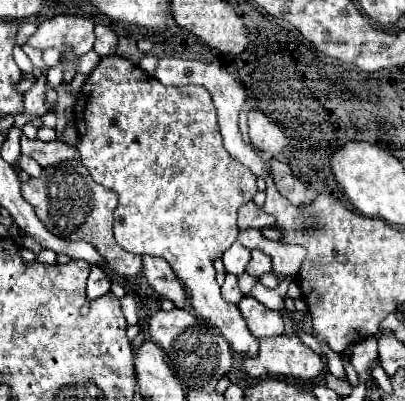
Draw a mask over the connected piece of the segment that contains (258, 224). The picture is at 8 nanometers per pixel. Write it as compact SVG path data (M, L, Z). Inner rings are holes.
M248 202L248 204L240 206L240 210L238 210L238 226L240 226L240 230L244 230L244 228L272 228L274 218L270 214L266 214L262 208L258 208L254 202Z

